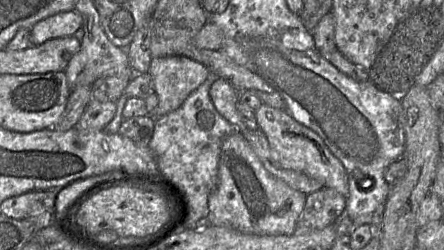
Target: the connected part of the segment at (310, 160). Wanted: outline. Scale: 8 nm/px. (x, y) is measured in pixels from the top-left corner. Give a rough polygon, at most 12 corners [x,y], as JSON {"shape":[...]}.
{"shape":[[264,103],[255,117],[281,167],[347,198],[346,170],[314,131]]}

